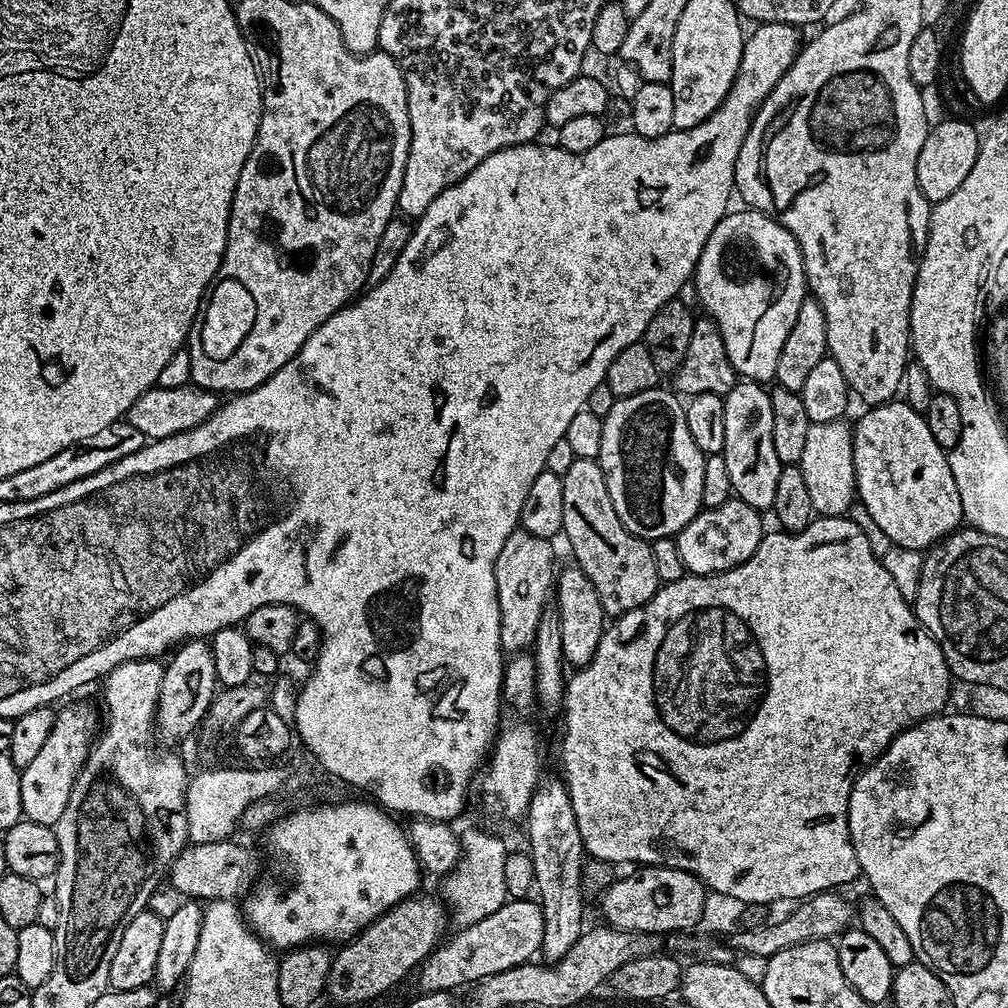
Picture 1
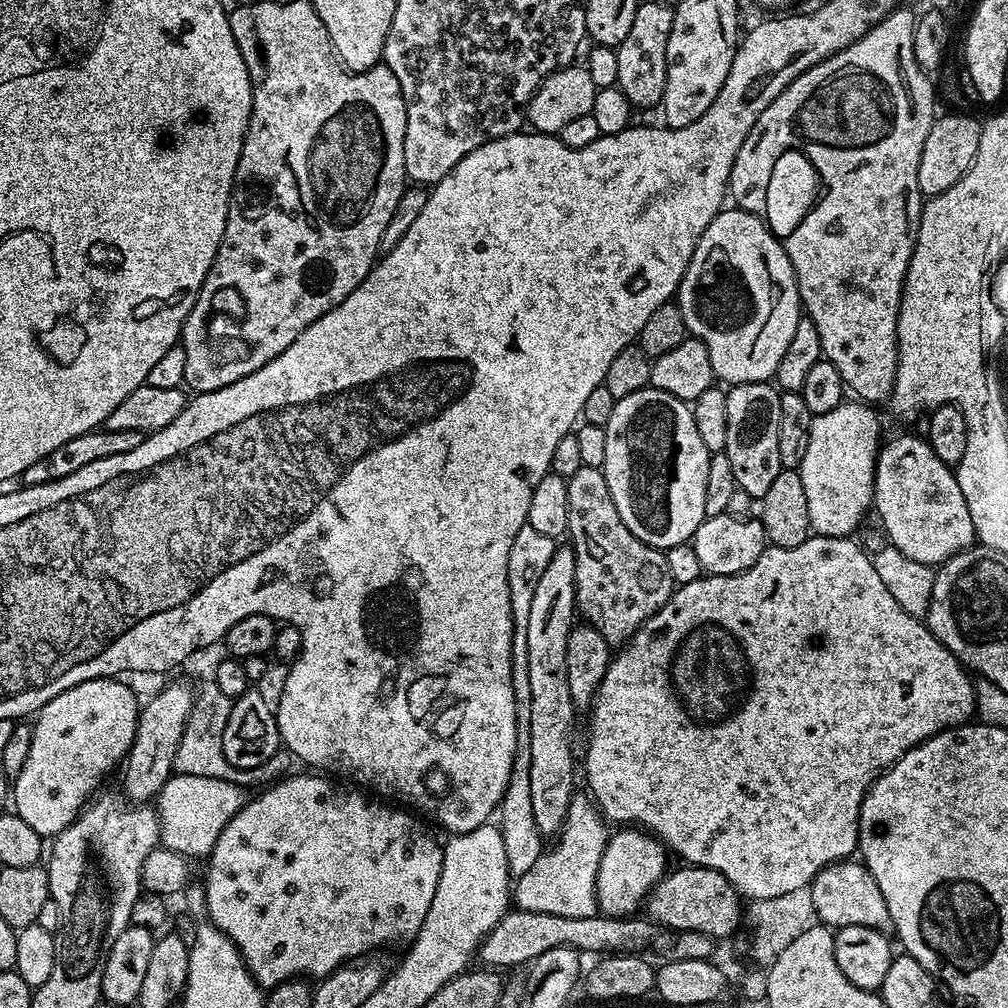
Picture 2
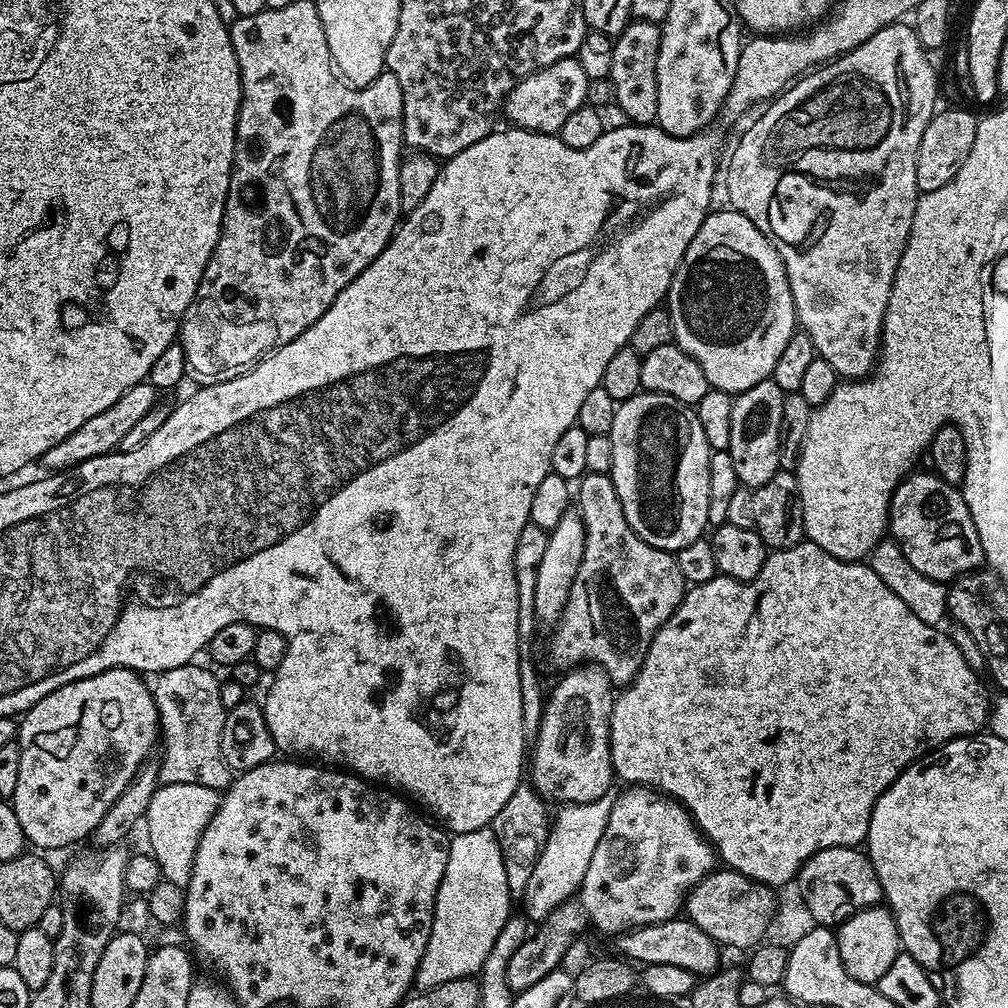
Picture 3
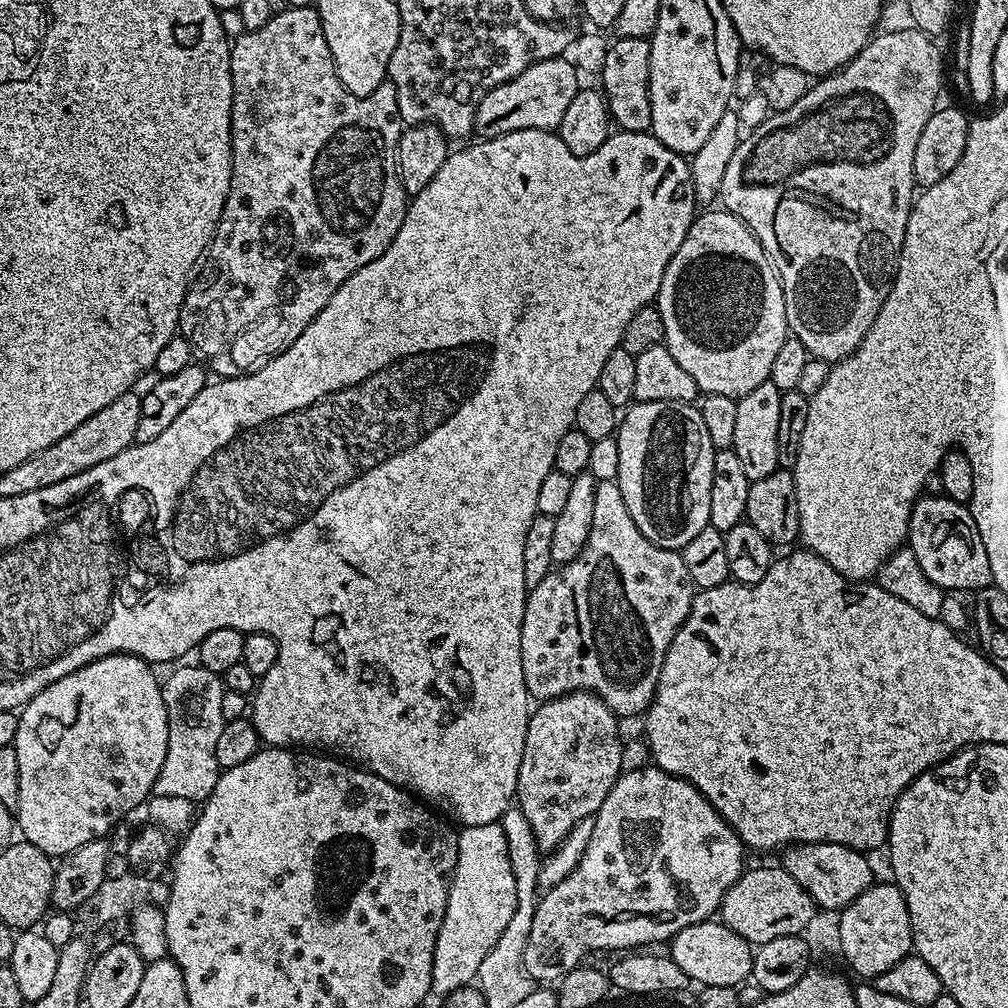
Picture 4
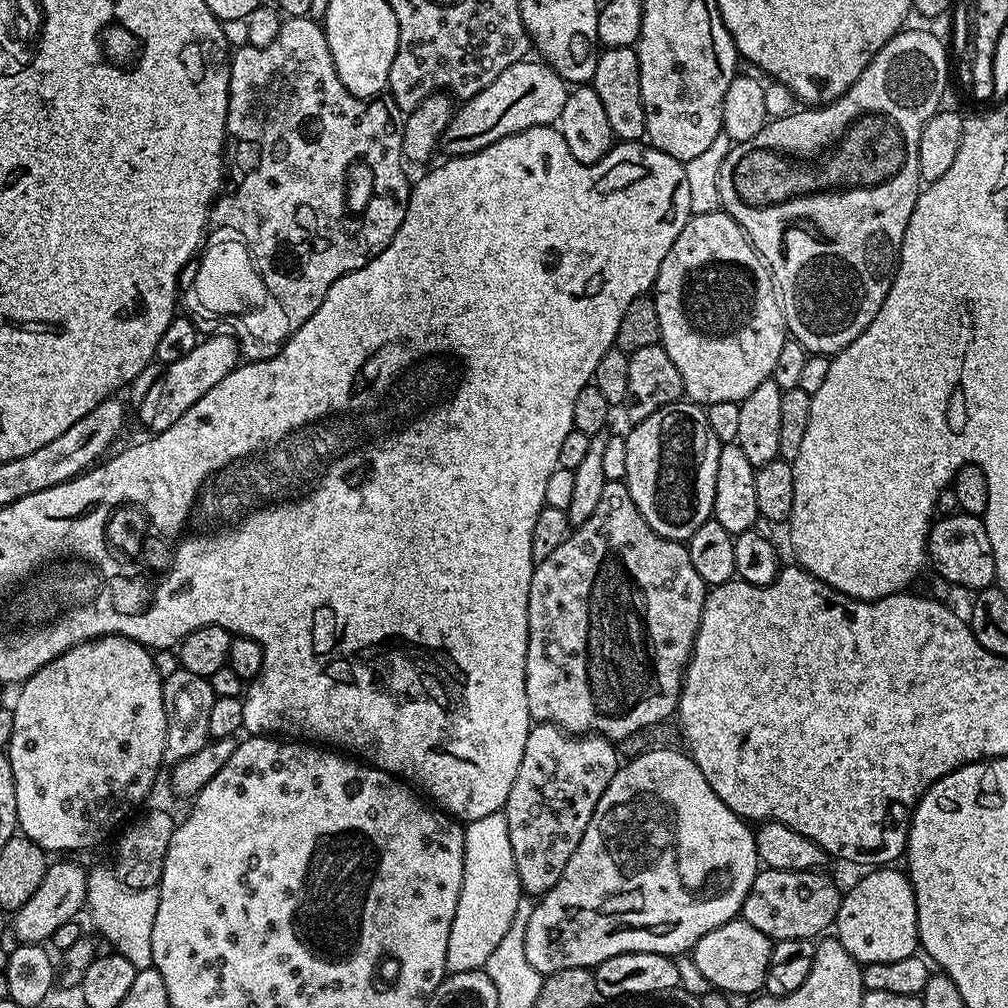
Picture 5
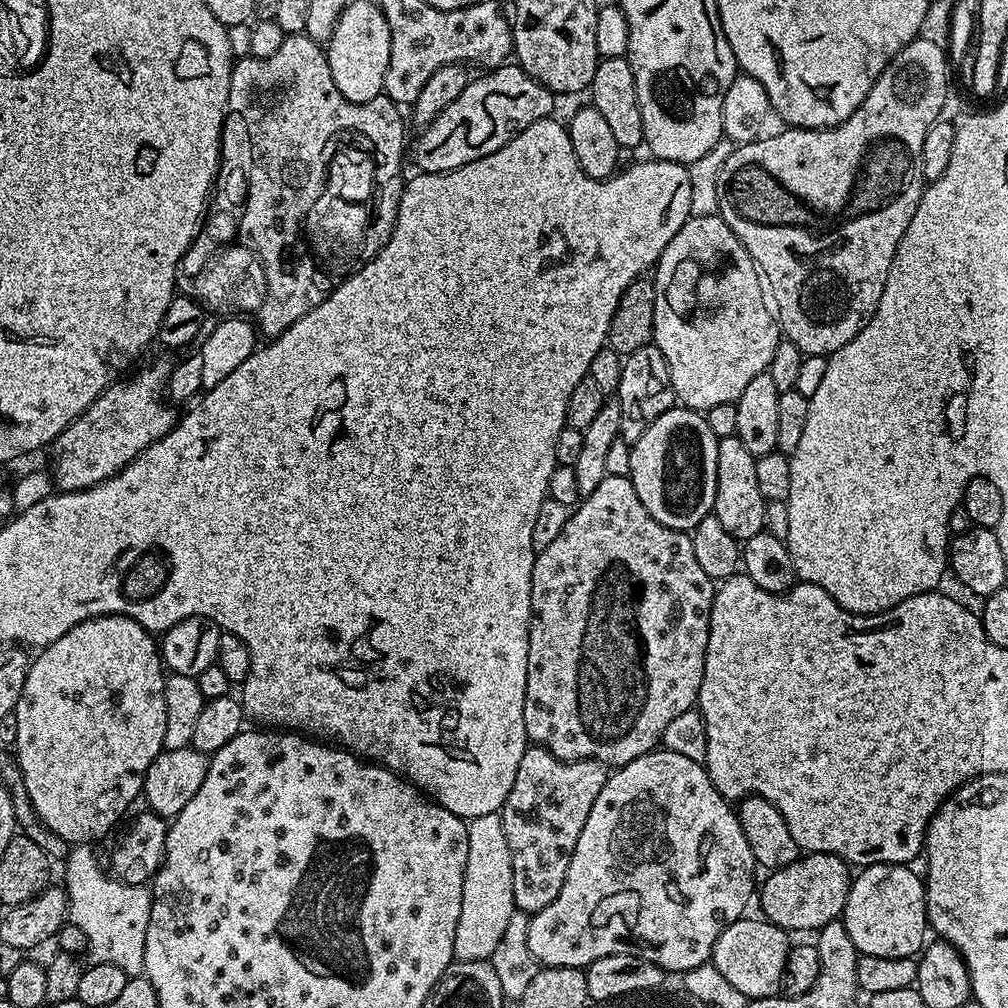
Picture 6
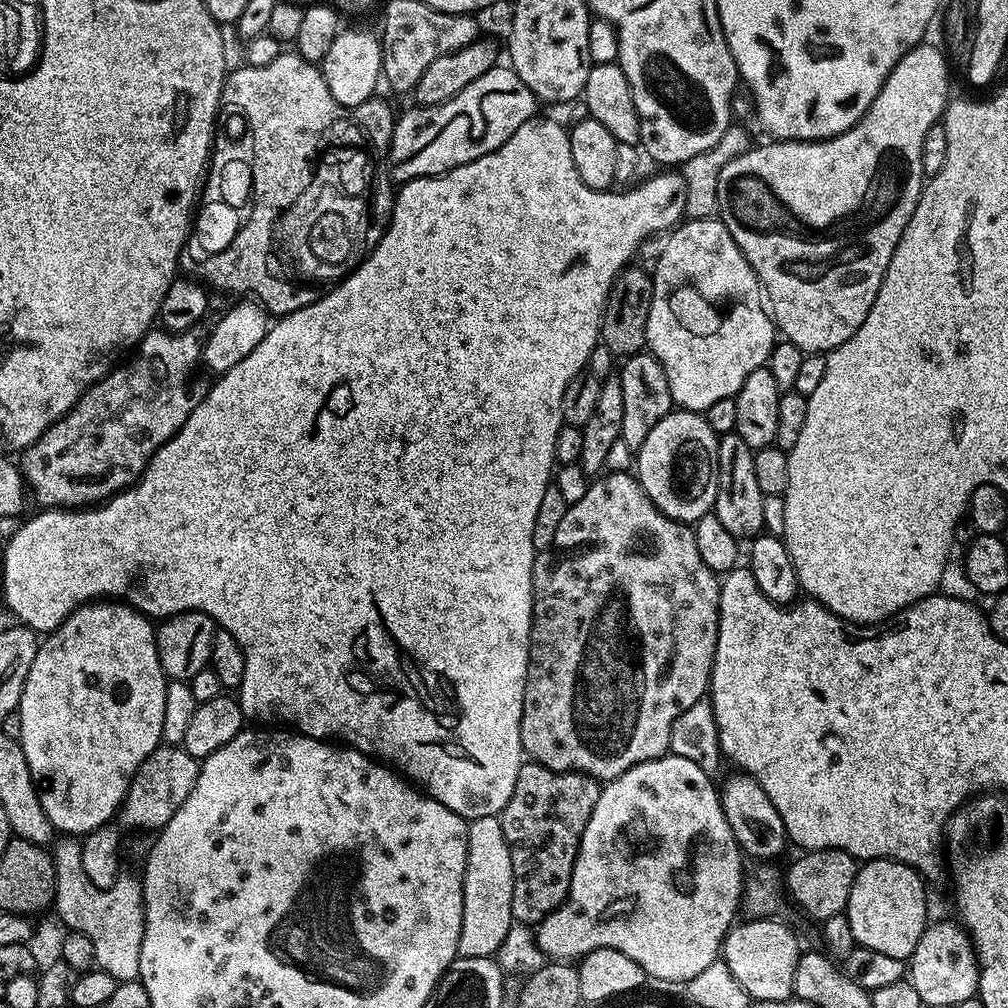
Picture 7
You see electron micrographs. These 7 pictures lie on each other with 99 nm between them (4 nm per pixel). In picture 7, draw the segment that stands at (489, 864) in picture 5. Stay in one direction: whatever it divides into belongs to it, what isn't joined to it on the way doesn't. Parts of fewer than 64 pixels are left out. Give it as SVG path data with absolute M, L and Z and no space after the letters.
M483 816L468 826L468 865L464 871L464 918L459 942L460 956L495 957L502 938L511 930L512 849L502 834L499 816Z

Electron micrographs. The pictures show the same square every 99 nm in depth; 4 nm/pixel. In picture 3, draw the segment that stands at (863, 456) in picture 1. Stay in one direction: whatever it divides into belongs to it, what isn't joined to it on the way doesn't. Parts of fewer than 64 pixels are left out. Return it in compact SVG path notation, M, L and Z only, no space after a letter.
M913 471L907 478L901 480L892 495L891 539L896 541L911 566L934 581L948 584L968 572L977 571L985 563L984 551L963 493L955 485L946 483L944 479L931 471L915 472Z

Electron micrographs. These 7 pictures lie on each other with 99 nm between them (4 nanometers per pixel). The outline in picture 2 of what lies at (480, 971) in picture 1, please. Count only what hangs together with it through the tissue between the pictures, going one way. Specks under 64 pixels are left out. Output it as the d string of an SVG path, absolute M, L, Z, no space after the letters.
M509 910L504 913L504 916L498 922L498 926L494 926L494 930L490 930L490 934L480 944L478 953L479 959L484 959L483 962L488 966L495 966L497 969L512 968L515 964L527 965L538 958L540 954L546 953L552 947L562 947L568 945L576 949L580 954L586 952L600 952L596 954L619 953L619 952L636 952L644 950L644 948L653 943L658 936L657 925L653 924L647 918L621 918L619 916L606 916L597 914L586 918L558 917L554 914L546 913L528 913L517 910Z

